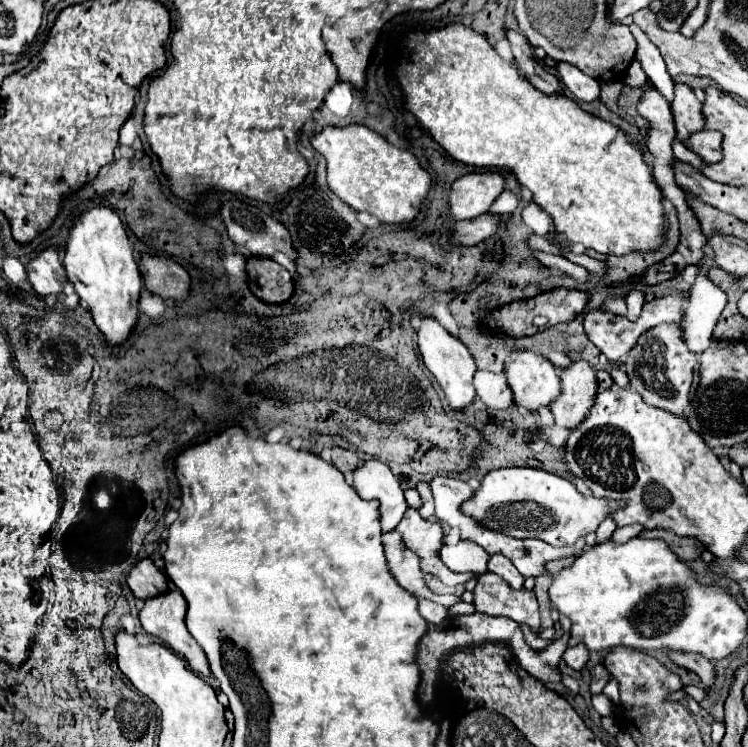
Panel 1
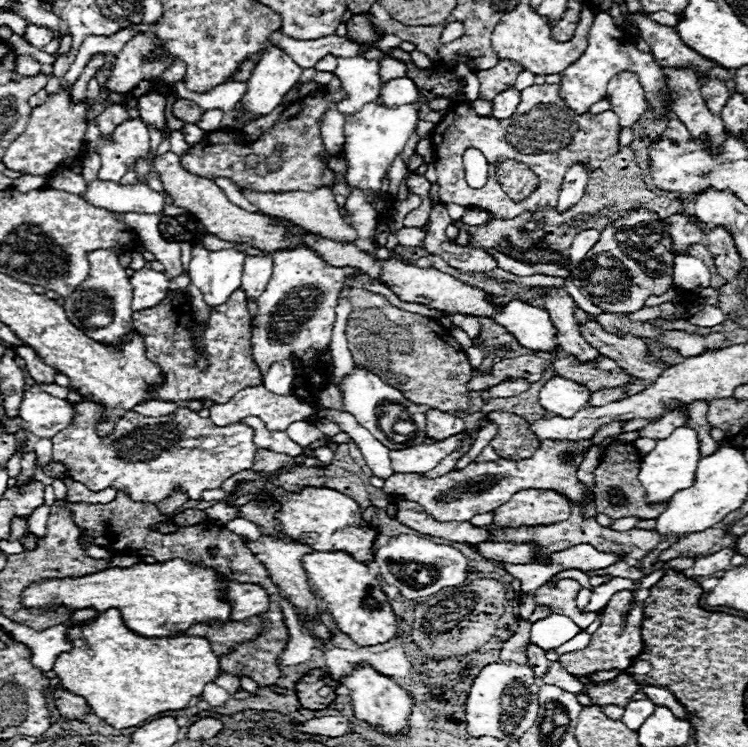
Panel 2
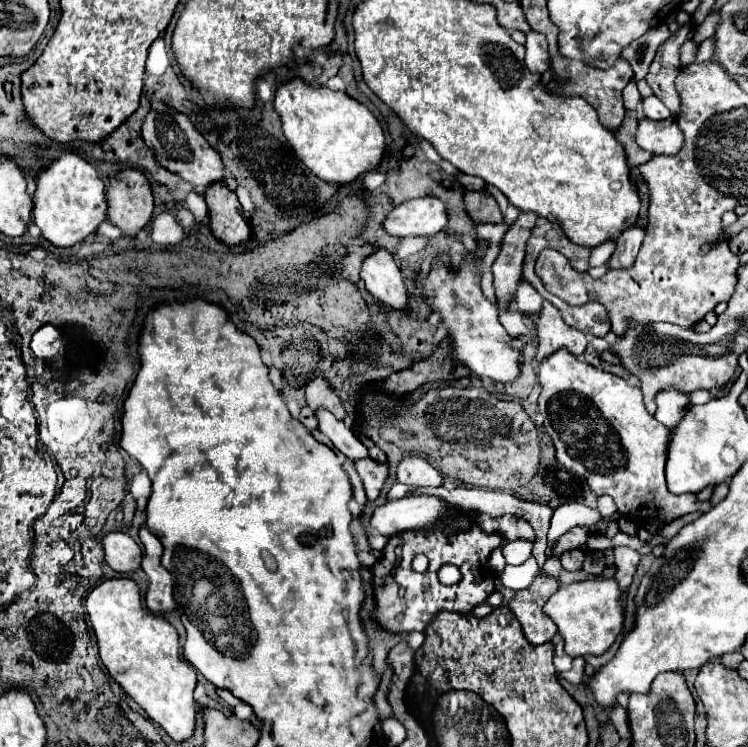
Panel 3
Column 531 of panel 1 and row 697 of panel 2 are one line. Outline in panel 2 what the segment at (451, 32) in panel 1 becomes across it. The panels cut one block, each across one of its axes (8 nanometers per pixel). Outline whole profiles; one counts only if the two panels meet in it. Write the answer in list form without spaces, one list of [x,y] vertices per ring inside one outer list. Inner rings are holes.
[[[110,608],[96,618],[68,626],[68,640],[72,642],[72,650],[58,656],[54,664],[54,672],[60,678],[60,686],[72,694],[84,696],[90,710],[110,724],[116,730],[138,726],[154,714],[164,710],[180,710],[188,706],[192,696],[200,696],[204,686],[212,682],[220,674],[218,656],[212,652],[210,642],[200,636],[176,636],[176,638],[146,638],[132,632],[118,608]]]

